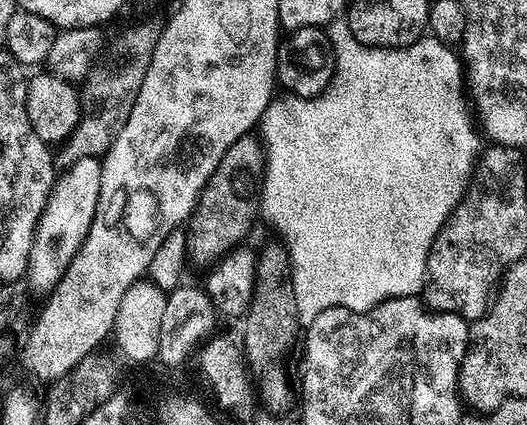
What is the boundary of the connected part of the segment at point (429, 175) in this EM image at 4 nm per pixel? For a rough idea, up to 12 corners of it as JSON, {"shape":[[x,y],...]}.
{"shape":[[343,18],[258,124],[296,315],[419,296],[482,147],[462,59]]}

